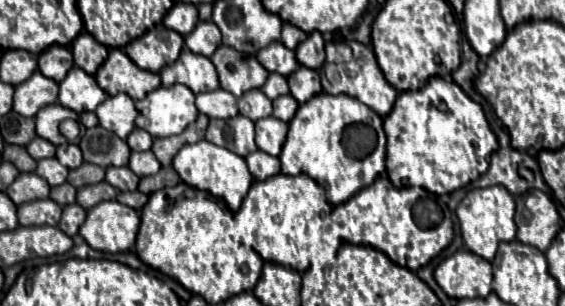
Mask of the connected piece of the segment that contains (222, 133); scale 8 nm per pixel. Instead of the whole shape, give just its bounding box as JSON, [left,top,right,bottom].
[205,115,257,157]

